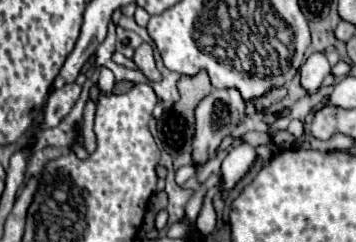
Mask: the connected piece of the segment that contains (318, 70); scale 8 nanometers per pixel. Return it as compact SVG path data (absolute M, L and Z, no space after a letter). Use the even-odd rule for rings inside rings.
M321 52L311 54L311 56L305 60L305 64L301 66L301 72L299 72L299 74L301 74L301 84L303 84L303 88L305 88L307 92L317 92L319 86L321 86L321 82L323 82L323 78L325 78L329 72L331 72L331 66L329 66L325 54L321 54Z

